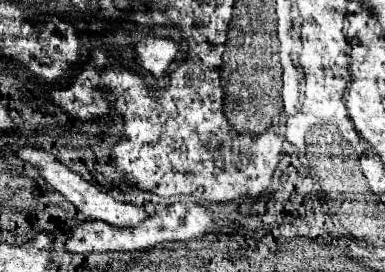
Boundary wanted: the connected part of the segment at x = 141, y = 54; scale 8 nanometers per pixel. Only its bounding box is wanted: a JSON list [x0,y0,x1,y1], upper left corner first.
[134,36,179,79]

